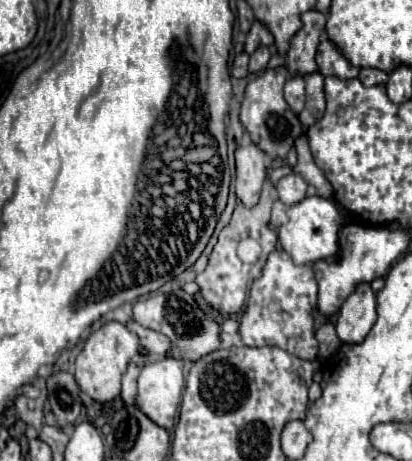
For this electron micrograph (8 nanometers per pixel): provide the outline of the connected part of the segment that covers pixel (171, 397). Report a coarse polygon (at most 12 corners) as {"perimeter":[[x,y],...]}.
{"perimeter":[[173,358],[143,366],[137,408],[175,426],[185,386]]}

